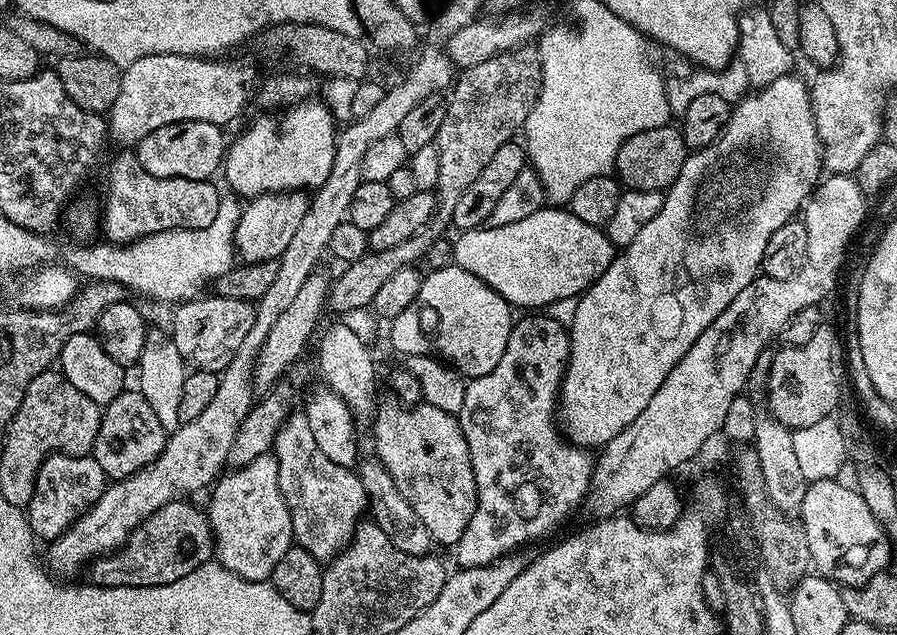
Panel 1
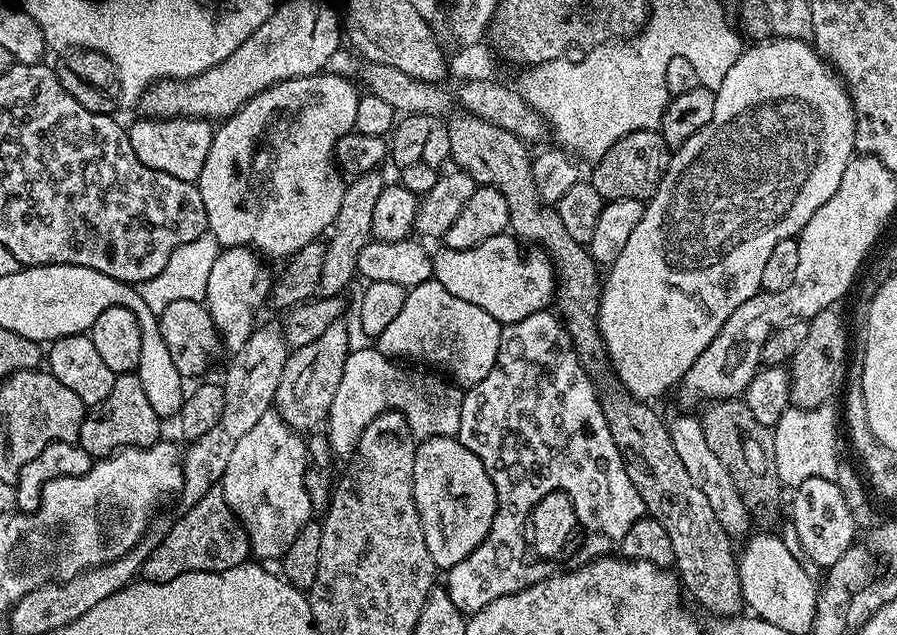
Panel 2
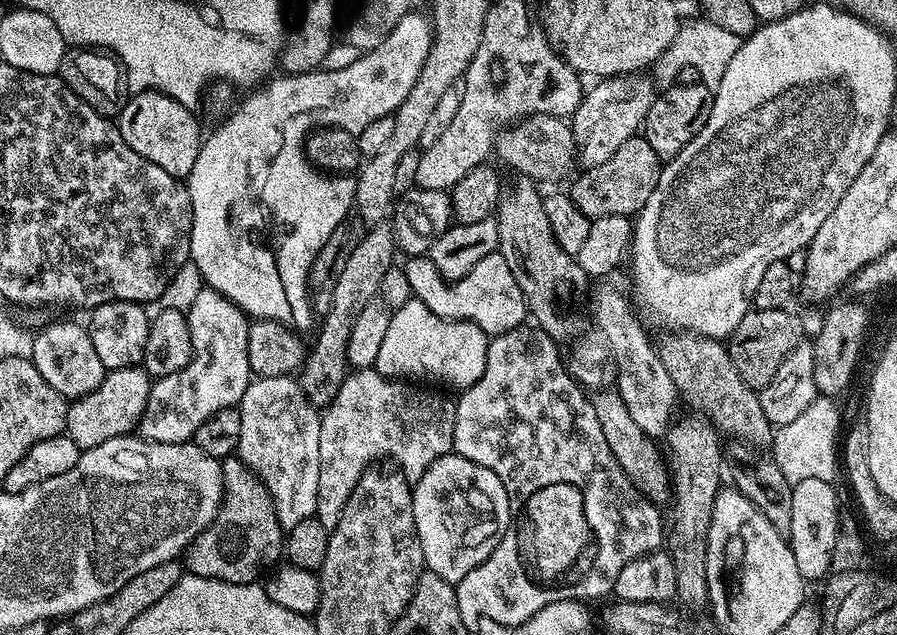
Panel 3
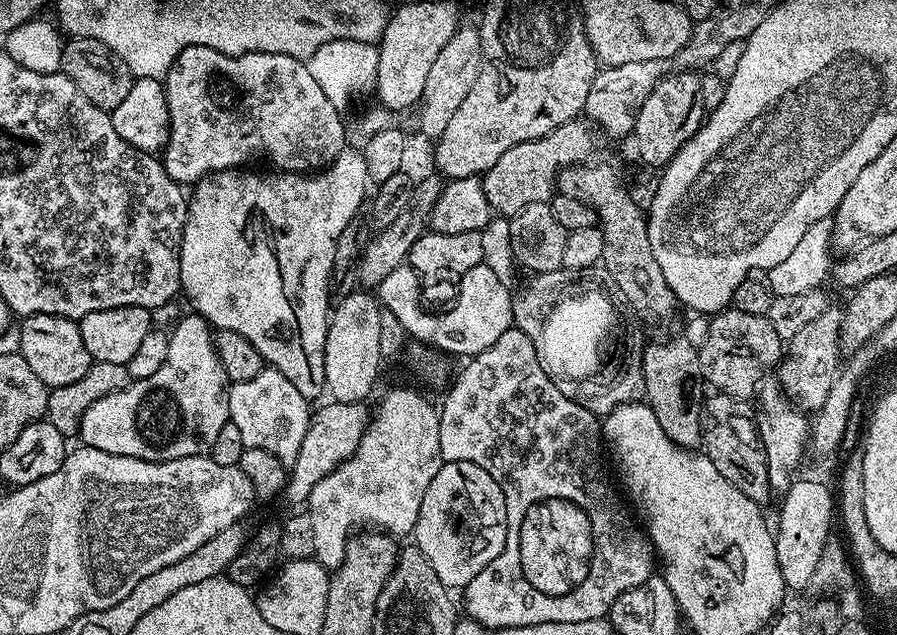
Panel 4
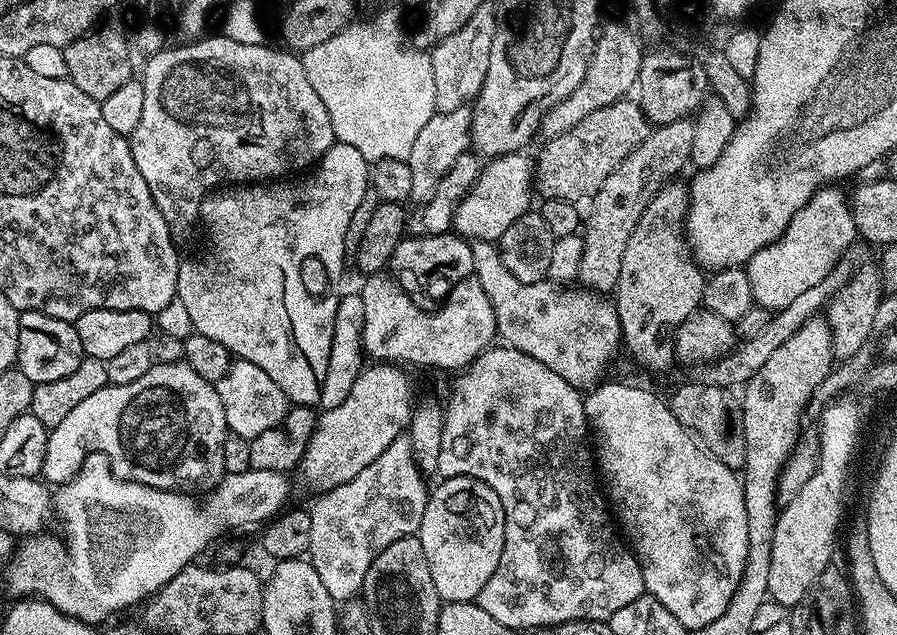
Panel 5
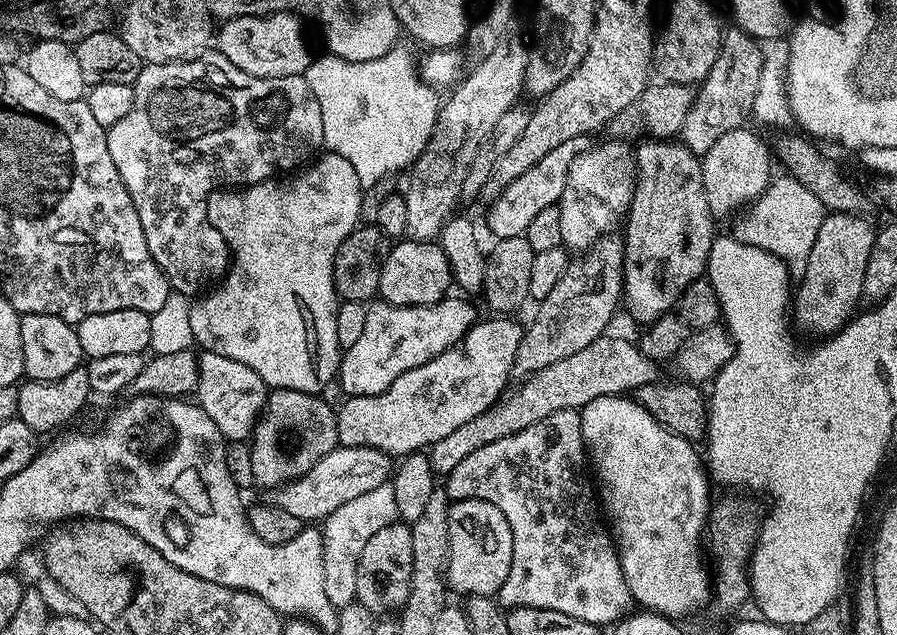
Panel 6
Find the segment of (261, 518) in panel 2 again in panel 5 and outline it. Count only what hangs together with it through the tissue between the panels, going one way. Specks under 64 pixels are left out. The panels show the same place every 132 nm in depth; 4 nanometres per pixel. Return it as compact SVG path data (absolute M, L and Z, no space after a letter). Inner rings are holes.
M233 359L228 373L221 380L215 381L218 398L222 398L222 410L226 410L226 422L231 435L244 436L248 440L253 440L262 430L279 428L284 422L284 417L290 411L290 401L286 394L266 374L266 370L261 370L259 366L254 366L254 362Z

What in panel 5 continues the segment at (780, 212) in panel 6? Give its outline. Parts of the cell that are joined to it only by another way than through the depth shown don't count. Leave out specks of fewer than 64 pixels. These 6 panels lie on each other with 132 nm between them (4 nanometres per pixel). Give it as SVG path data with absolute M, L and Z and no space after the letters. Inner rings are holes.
M829 186L816 192L806 206L795 212L790 220L790 225L783 231L779 239L770 246L764 247L748 261L746 271L750 278L752 298L759 307L773 312L790 306L790 303L794 302L803 291L810 290L811 287L822 281L837 261L855 244L858 233L854 226L851 205L845 192L843 194L839 188L841 187Z

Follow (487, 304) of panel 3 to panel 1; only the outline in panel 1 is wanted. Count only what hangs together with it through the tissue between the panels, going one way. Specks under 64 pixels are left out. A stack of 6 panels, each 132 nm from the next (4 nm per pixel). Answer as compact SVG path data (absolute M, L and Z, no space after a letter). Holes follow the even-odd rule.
M543 206L518 222L469 228L457 236L452 244L456 265L482 278L508 304L528 308L524 310L544 310L547 304L579 297L607 270L618 251L604 228L590 226L560 206Z

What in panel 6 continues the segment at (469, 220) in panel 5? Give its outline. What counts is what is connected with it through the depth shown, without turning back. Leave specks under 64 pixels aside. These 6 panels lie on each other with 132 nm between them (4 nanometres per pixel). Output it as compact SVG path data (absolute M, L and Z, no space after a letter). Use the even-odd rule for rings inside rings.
M588 136L570 138L570 142L562 142L562 146L550 150L546 158L530 166L530 170L526 170L522 178L514 178L514 182L504 187L503 192L489 203L492 205L488 208L488 228L493 232L496 240L525 235L530 222L534 219L534 214L559 205L562 190L566 186L566 174L570 170L570 162L574 162L577 154L589 147L588 142L590 142Z

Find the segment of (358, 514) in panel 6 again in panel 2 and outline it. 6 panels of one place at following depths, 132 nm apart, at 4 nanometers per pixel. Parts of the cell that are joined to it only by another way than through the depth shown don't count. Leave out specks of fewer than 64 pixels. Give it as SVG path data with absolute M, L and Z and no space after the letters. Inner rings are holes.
M379 347L356 348L349 351L346 366L342 366L342 382L338 382L338 390L334 393L334 402L330 402L328 419L326 421L326 435L328 445L337 457L351 457L357 451L357 441L363 431L374 418L383 412L394 410L401 412L409 423L409 430L417 441L429 440L431 436L456 436L462 422L462 402L464 392L451 379L443 375L431 376L428 372L415 372L415 367L399 368L395 359L384 355Z

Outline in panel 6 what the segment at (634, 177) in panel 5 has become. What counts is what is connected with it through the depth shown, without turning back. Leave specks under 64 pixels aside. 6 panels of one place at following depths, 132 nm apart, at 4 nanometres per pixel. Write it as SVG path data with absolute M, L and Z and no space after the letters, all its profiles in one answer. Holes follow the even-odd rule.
M735 26L729 27L720 41L720 53L710 66L710 74L699 85L686 122L682 122L679 139L696 156L703 157L714 142L735 128L743 128L747 116L754 112L754 98L758 94L758 78L762 76L761 41ZM616 238L607 248L595 247L587 256L573 259L557 285L546 294L546 298L537 303L532 324L524 331L524 337L519 344L515 356L513 373L520 378L527 378L554 362L580 352L588 344L601 337L605 328L613 318L624 294L624 241Z

